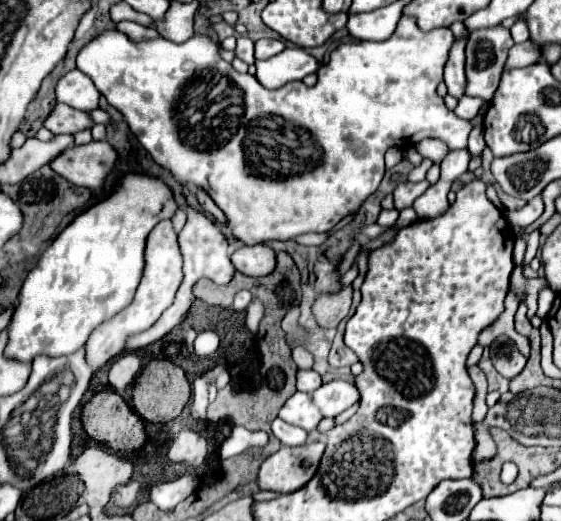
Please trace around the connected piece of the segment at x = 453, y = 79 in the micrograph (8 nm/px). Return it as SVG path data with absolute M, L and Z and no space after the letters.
M455 39L443 69L443 81L449 93L457 99L461 99L465 93L465 43L467 39Z

